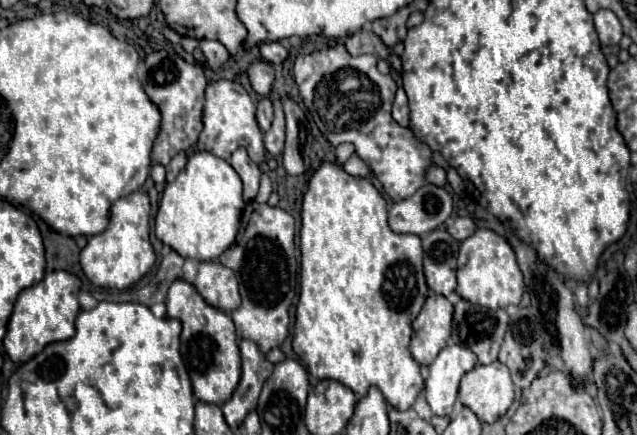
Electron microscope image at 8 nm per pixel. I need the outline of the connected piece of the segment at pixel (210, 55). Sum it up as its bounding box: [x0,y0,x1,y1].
[200,39,230,69]

